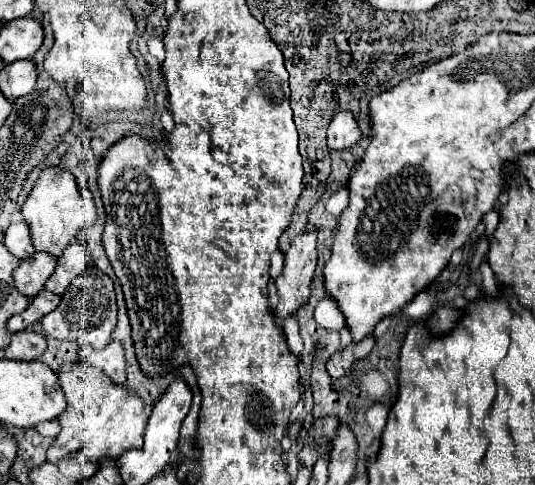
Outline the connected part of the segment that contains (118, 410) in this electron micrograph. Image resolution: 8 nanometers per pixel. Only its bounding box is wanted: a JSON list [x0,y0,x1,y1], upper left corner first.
[47,360,151,462]

